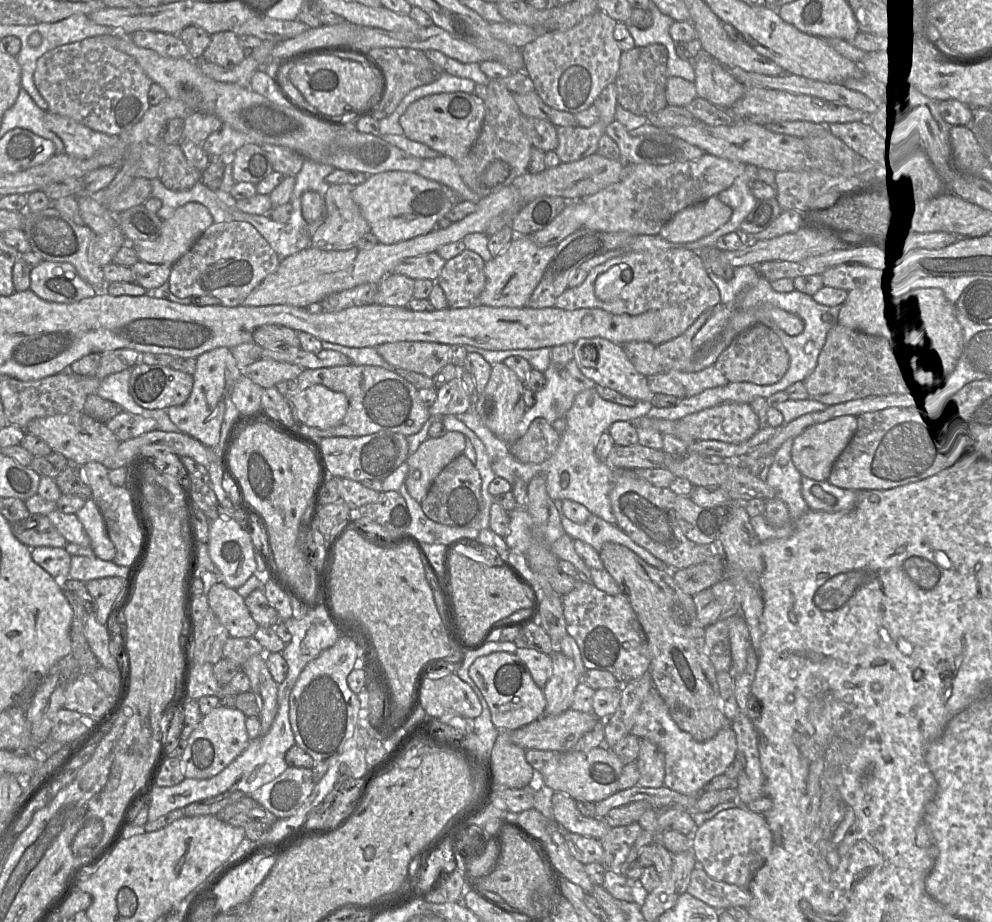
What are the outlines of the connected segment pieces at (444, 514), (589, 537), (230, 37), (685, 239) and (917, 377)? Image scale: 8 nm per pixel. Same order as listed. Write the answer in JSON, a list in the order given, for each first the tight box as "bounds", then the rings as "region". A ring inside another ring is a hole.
[{"bounds":[420,453,484,528],"region":[[[462,453],[446,465],[420,503],[424,514],[432,521],[454,527],[474,528],[484,508],[481,495],[481,478],[476,466]]]},{"bounds":[561,513,678,573],"region":[[[563,513],[561,523],[565,533],[573,540],[578,539],[589,544],[598,553],[606,542],[614,542],[629,548],[653,567],[672,573],[678,570],[668,566],[646,549],[634,543],[617,525],[610,524],[594,514],[591,514],[586,522],[576,523],[569,520]]]},{"bounds":[203,31,244,67],"region":[[[233,31],[212,34],[203,58],[219,66],[228,67],[244,59],[244,48],[239,44],[239,36]]]},{"bounds":[659,196,732,243],"region":[[[712,196],[676,213],[660,229],[659,235],[672,243],[689,243],[713,233],[729,221],[732,209]]]},{"bounds":[803,322,942,404],"region":[[[838,322],[829,331],[817,366],[803,384],[809,399],[825,404],[882,395],[933,394],[942,387],[922,357],[895,335],[869,335]]]}]

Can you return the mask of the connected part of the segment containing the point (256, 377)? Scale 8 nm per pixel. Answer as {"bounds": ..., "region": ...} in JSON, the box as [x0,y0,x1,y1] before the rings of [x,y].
{"bounds":[241,359,305,389],"region":[[[258,359],[241,369],[242,374],[265,389],[275,387],[281,381],[297,378],[305,368],[273,359]]]}

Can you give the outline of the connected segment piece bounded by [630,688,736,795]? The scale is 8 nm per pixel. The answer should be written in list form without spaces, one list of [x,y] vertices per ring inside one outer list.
[[[654,688],[643,700],[630,734],[640,739],[646,738],[663,750],[665,755],[663,785],[684,795],[696,794],[713,778],[724,775],[736,757],[736,735],[731,726],[720,730],[707,741],[698,742],[678,728],[671,719],[666,703]]]

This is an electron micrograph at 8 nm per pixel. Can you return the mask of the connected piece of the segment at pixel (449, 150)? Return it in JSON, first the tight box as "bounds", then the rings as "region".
{"bounds":[400,92,485,161],"region":[[[467,92],[430,94],[411,103],[400,116],[405,137],[458,161],[468,154],[480,135],[485,116],[483,100]]]}

